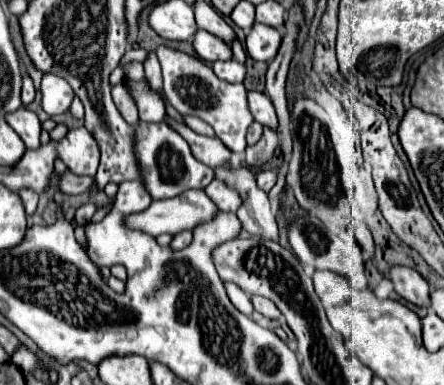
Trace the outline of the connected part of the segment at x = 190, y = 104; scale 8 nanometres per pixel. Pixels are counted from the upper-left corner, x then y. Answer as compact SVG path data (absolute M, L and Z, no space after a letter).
M159 45L155 53L163 69L163 91L167 93L169 103L181 115L195 115L207 121L215 129L217 137L225 143L225 147L229 147L233 153L243 153L247 147L245 133L247 127L253 123L253 115L247 109L245 87L241 83L225 83L223 79L217 79L217 75L213 75L211 65L183 51Z

